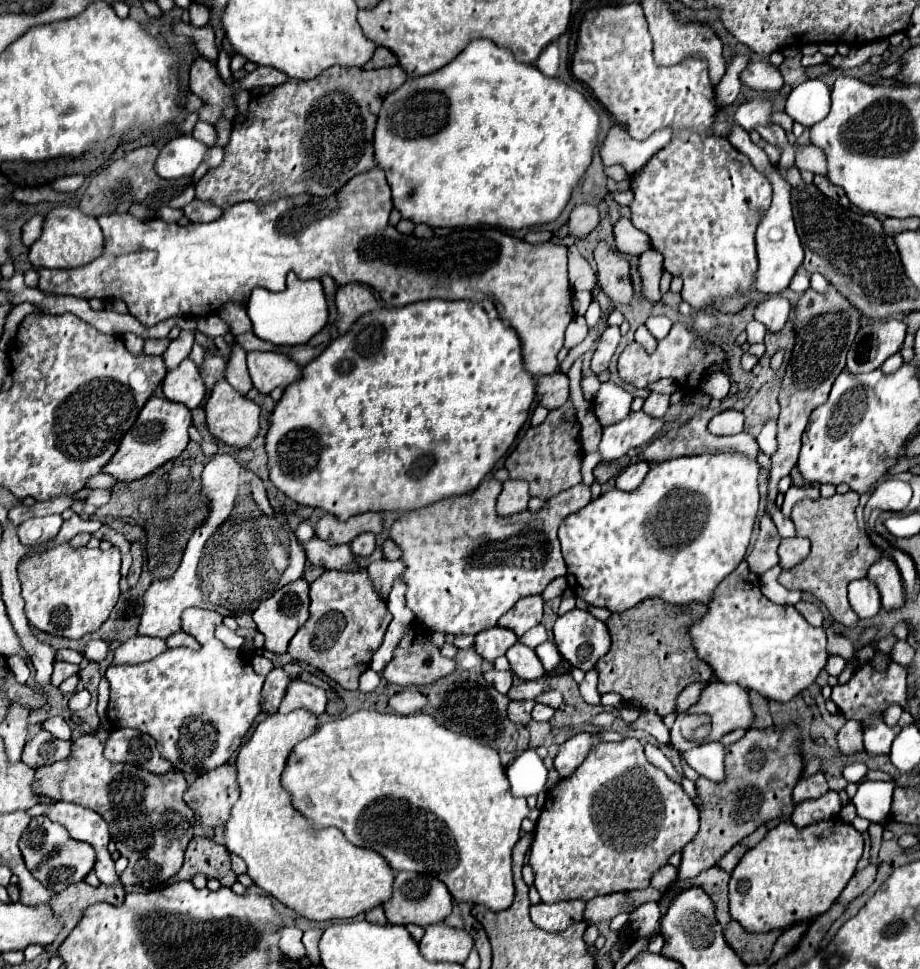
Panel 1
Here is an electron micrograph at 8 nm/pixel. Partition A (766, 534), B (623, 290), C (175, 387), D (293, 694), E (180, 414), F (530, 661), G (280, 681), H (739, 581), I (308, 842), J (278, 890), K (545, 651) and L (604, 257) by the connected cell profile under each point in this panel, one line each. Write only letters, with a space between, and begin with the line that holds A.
A
B L
C
D
E
F
G
H
I J
K

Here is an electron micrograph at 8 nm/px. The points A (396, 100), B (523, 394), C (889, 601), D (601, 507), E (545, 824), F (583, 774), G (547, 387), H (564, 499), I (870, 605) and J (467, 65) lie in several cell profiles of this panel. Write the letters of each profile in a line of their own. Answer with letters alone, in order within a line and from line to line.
A J
B
C
D
E F
G
H
I

